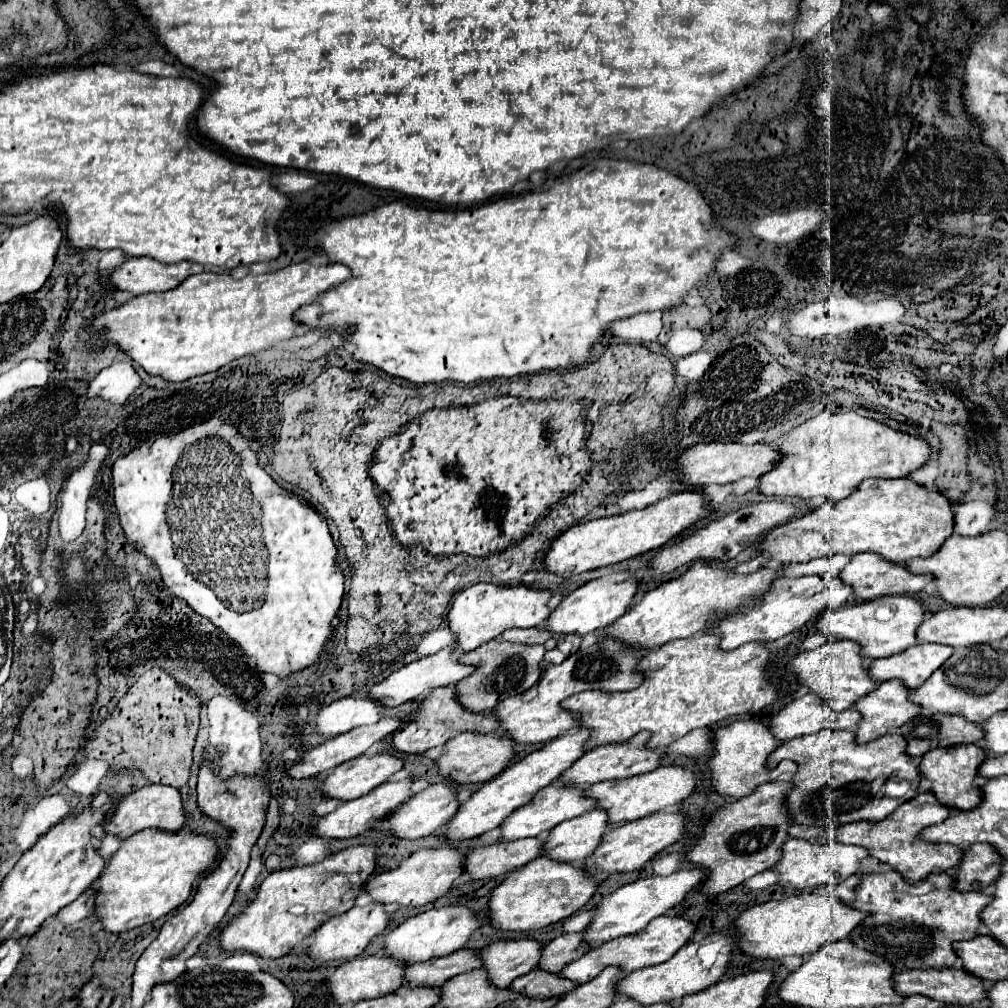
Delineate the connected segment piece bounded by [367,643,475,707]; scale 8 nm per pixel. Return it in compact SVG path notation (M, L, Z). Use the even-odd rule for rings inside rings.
M453 643L453 645L445 647L445 649L441 649L439 653L433 653L433 655L429 655L429 657L423 657L423 659L419 659L419 661L413 661L413 663L401 667L399 671L391 673L391 675L389 675L387 679L383 679L381 683L373 685L367 693L369 693L373 699L379 699L379 701L381 701L383 705L387 705L387 707L395 707L395 705L401 705L401 703L405 703L405 701L413 701L413 699L423 699L423 697L427 695L427 691L433 691L433 689L437 689L437 687L447 687L447 685L451 687L451 685L455 685L457 681L469 677L469 673L475 671L473 665L463 665L463 663L459 663L457 657L459 657L461 653L463 653L463 651Z

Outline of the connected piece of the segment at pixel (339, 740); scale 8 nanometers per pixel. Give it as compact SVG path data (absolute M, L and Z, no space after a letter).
M383 717L381 721L377 721L377 723L373 723L373 725L355 727L355 729L351 729L351 731L347 731L347 733L341 733L341 735L337 735L337 737L333 737L333 739L329 739L329 741L317 745L317 747L309 749L309 751L303 755L301 763L297 763L297 765L289 771L289 775L295 777L295 779L315 777L315 775L319 775L319 773L323 773L323 771L327 771L327 769L333 769L333 767L337 767L337 765L341 765L341 763L353 759L353 757L359 757L359 755L365 753L375 741L379 741L379 739L383 739L383 737L387 737L387 735L393 735L393 733L399 731L403 725L405 725L403 719L397 719L397 717Z

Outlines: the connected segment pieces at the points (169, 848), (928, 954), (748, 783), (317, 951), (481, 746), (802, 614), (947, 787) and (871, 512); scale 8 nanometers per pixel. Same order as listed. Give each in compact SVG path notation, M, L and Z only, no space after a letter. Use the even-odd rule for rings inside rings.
M145 829L131 835L123 847L111 857L101 877L91 885L99 893L97 917L103 919L105 931L121 933L139 925L157 921L181 907L201 873L217 861L219 845L213 835L197 835L195 831L161 831Z
M893 869L863 875L857 885L857 899L849 901L849 905L859 911L869 911L871 915L851 933L851 939L861 949L869 949L877 955L893 955L887 959L897 973L919 967L955 967L959 959L953 951L953 941L977 937L981 927L979 913L989 899L993 899L989 893L957 891L953 873L931 873L927 879L913 885ZM921 885L929 885L929 891L917 893Z
M739 719L715 731L715 749L709 761L713 773L713 787L717 793L723 793L733 799L741 799L753 793L759 785L771 783L777 779L793 779L797 765L795 763L779 763L775 769L767 767L767 757L781 747L781 741L771 735L769 723L761 719Z
M373 901L365 907L353 907L347 913L325 921L313 933L313 941L309 943L307 951L311 957L315 957L319 961L349 961L349 959L357 957L371 943L373 937L381 935L387 929L387 925L389 925L389 911L383 903Z
M461 733L461 735L453 737L451 741L447 741L447 751L437 759L437 765L439 765L439 771L443 777L453 779L461 785L487 783L489 779L497 777L505 767L509 767L509 763L517 755L513 751L513 745L515 745L515 741L503 733L487 733L487 735Z
M809 575L809 577L793 577L793 579L781 577L771 585L761 605L745 607L743 615L727 617L717 625L717 633L721 635L719 647L731 651L749 641L775 641L795 629L801 629L809 621L817 619L821 611L847 605L851 597L853 597L853 587L841 583L841 579L833 575Z
M957 745L957 747L939 747L923 755L923 761L919 765L919 771L925 779L933 781L933 793L937 799L949 807L955 809L973 809L977 803L981 803L981 785L973 783L979 779L979 767L985 761L985 749L979 745Z
M903 477L903 479L865 479L857 491L837 503L827 501L823 507L813 509L803 517L795 517L793 521L769 531L765 541L761 543L761 551L771 553L771 559L779 563L801 563L811 561L815 557L829 557L835 553L879 553L881 557L907 563L913 557L929 557L949 535L953 533L953 507L951 501L941 491L929 491L923 485Z

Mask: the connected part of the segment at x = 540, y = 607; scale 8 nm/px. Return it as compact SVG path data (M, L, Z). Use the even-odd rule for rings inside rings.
M477 583L467 587L455 597L455 603L449 611L449 627L457 633L457 643L463 651L473 651L481 643L495 639L507 629L515 627L539 627L553 613L549 607L549 599L553 593L549 589L533 589L523 585L493 585L493 583Z

